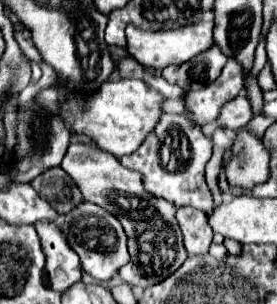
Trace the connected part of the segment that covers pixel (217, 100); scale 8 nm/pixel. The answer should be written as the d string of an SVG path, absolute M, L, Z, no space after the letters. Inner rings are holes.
M228 58L222 74L208 86L196 92L186 94L186 112L190 114L192 122L198 126L204 126L218 118L222 106L236 98L240 90L244 88L242 78L242 66L234 62L234 58Z

